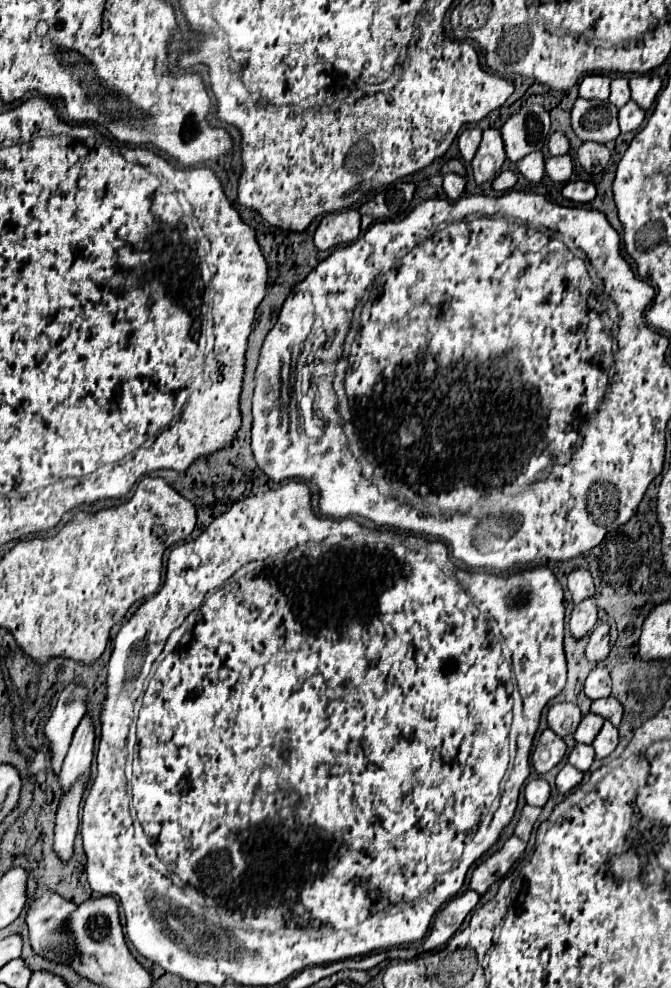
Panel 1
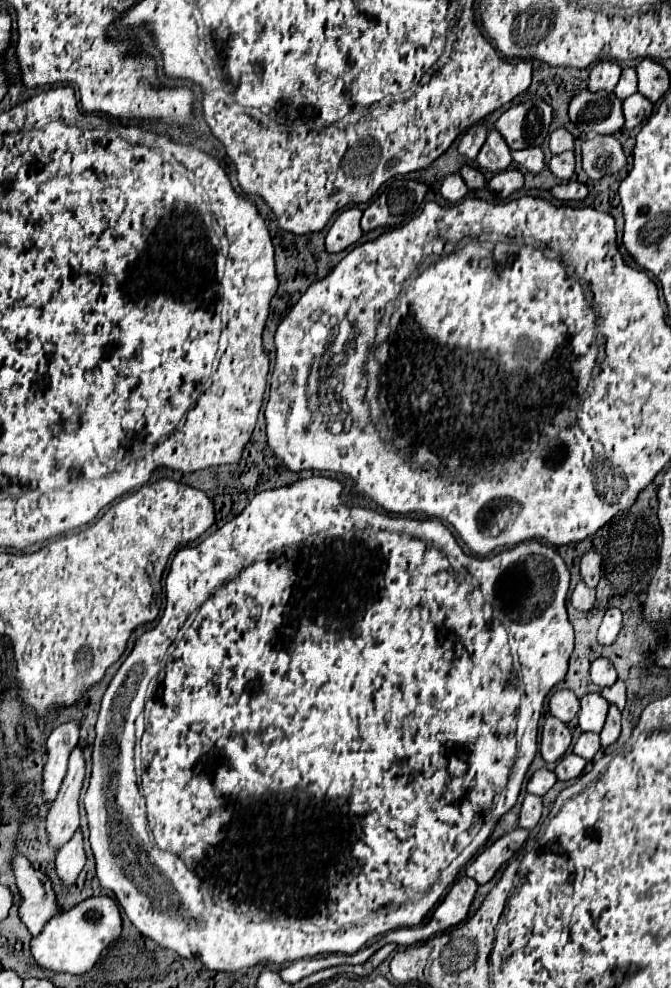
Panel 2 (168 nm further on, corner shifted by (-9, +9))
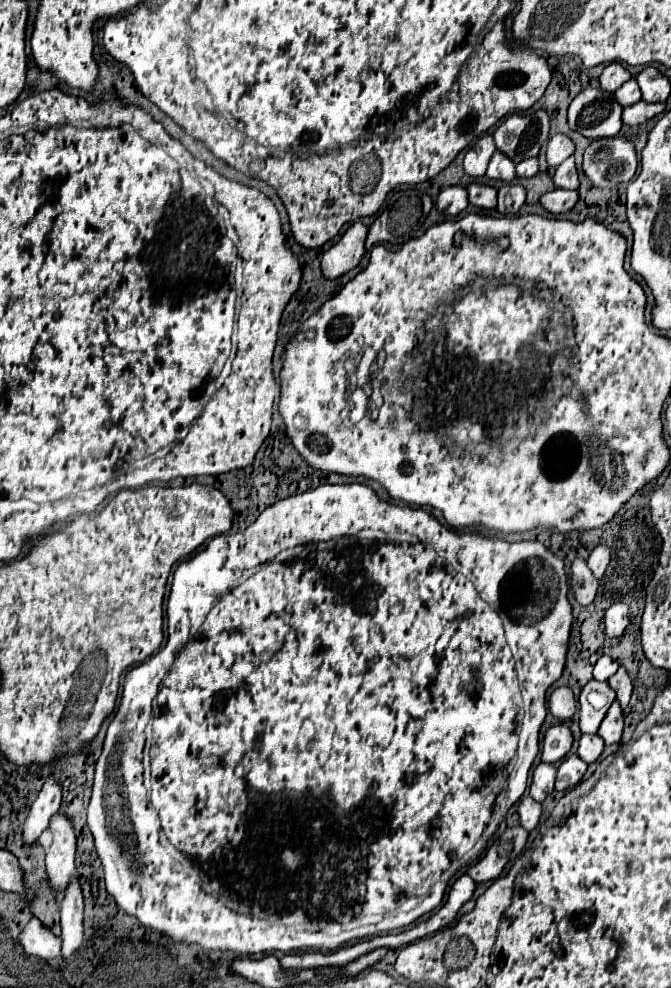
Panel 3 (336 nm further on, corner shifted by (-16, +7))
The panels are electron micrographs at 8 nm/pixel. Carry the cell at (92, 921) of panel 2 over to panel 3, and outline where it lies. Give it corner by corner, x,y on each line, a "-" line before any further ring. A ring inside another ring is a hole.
30,919
22,933
18,935
20,945
28,955
36,955
40,959
60,957
60,937
56,937
50,929
46,929
38,919

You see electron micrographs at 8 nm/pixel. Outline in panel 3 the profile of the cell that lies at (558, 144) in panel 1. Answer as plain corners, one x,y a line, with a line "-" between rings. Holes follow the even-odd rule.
562,133
560,135
554,135
554,137
550,137
548,147
546,147
546,163
550,167
558,167
572,153
574,153
572,139
568,135
562,135

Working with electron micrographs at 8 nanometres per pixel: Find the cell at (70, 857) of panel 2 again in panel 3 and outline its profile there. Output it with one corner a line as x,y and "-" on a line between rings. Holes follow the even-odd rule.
72,879
64,901
60,903
60,925
62,925
62,959
70,961
76,951
84,945
84,927
82,927
82,891
78,879

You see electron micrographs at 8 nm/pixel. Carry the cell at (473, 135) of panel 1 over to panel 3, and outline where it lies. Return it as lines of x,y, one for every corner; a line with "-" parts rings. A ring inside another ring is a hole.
482,135
464,155
464,171
470,177
484,177
486,167
490,163
490,157
494,155
496,147
492,141
492,135

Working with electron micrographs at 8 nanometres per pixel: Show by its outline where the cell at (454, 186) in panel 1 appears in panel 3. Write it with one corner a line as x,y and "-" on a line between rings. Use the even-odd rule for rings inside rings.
446,187
438,197
436,197
436,209
444,215
456,217
460,211
468,207
468,193
464,187

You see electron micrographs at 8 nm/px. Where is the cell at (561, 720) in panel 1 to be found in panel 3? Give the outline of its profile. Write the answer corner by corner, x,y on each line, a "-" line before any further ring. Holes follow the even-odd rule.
570,687
554,689
548,699
548,711
560,721
572,719
576,713
576,699
574,699
572,689

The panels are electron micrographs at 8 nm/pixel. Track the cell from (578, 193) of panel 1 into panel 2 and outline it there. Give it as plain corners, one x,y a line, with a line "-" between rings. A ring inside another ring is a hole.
567,181
567,183
559,183
551,189
551,193
561,199
561,201
571,201
571,199
585,199
589,195
589,187
581,181

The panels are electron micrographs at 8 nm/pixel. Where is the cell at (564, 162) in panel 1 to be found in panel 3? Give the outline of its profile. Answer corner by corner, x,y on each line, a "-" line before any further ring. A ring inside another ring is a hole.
568,157
564,163
560,163
552,179
556,189
578,189
578,171
574,165
574,157

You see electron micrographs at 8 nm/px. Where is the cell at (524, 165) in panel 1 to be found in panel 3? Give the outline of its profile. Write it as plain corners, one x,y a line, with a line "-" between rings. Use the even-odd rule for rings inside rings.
524,159
516,165
518,177
534,177
538,173
538,161
536,159

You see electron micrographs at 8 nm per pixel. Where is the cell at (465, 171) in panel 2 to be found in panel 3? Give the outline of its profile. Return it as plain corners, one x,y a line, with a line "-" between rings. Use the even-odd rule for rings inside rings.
472,183
466,189
468,189
470,205
474,205
478,209
488,209
488,211
496,209
496,189
494,187

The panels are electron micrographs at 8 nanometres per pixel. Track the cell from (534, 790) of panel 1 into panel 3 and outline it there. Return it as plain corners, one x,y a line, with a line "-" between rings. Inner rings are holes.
538,763
538,767
532,773
530,795
542,803
546,795
554,791
554,779
556,779
556,767
550,763

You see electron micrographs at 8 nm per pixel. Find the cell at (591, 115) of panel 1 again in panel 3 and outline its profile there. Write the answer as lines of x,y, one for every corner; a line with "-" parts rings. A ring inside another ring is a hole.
582,89
568,107
568,125
588,139
614,137
622,127
622,107
602,89

